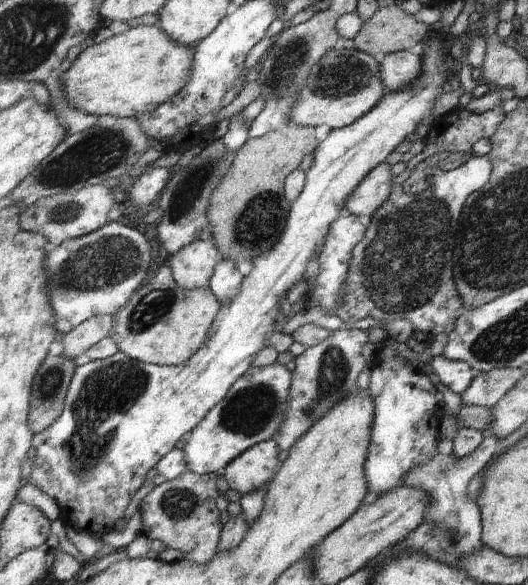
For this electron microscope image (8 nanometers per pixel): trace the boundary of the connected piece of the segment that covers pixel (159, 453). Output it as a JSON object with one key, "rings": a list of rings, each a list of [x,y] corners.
{"rings":[[[441,32],[431,35],[430,39],[424,43],[423,53],[421,54],[422,74],[420,75],[420,78],[412,81],[403,89],[390,91],[385,95],[383,101],[377,104],[371,112],[363,115],[363,117],[360,117],[351,125],[342,128],[335,128],[334,130],[332,129],[329,132],[329,135],[320,142],[319,147],[317,147],[316,151],[313,153],[314,159],[311,167],[305,171],[307,174],[307,181],[304,185],[303,191],[289,207],[290,214],[288,217],[288,223],[284,227],[284,235],[282,233],[280,242],[276,243],[275,248],[271,248],[268,252],[263,252],[260,256],[255,256],[251,261],[249,261],[251,271],[243,278],[242,288],[239,295],[235,299],[232,299],[230,302],[224,303],[221,306],[220,312],[217,314],[216,321],[212,325],[211,332],[209,332],[208,339],[204,341],[204,344],[200,347],[200,351],[197,352],[195,356],[184,364],[178,366],[162,366],[159,364],[148,364],[134,360],[126,353],[119,351],[107,359],[91,360],[90,362],[77,367],[73,379],[71,380],[71,385],[69,386],[69,395],[67,395],[67,401],[65,401],[65,411],[63,411],[61,417],[53,423],[50,429],[35,434],[34,440],[32,441],[32,446],[36,450],[35,461],[37,464],[31,473],[31,483],[35,484],[38,488],[41,488],[45,493],[48,493],[58,501],[59,507],[62,511],[61,520],[65,524],[75,528],[76,530],[87,530],[89,532],[93,532],[94,535],[99,536],[113,531],[113,529],[115,529],[115,521],[125,518],[125,511],[127,511],[127,507],[131,505],[131,501],[133,501],[135,493],[137,493],[137,491],[141,489],[141,485],[145,483],[147,473],[149,473],[153,467],[157,468],[160,461],[163,460],[169,452],[172,452],[174,447],[177,447],[177,443],[179,443],[187,433],[191,433],[201,423],[201,421],[205,419],[205,416],[208,415],[209,411],[225,399],[225,396],[228,395],[233,384],[235,384],[237,380],[240,380],[241,377],[243,377],[253,367],[253,361],[255,361],[253,357],[255,357],[261,349],[265,349],[267,346],[273,347],[278,353],[285,353],[285,351],[289,351],[289,349],[291,349],[291,345],[295,343],[295,338],[292,334],[281,332],[281,329],[277,326],[277,315],[279,315],[279,311],[281,311],[281,301],[283,301],[283,299],[287,299],[287,293],[293,289],[293,285],[297,285],[297,283],[303,279],[303,275],[305,275],[305,271],[307,271],[309,261],[311,261],[313,257],[317,257],[319,260],[319,255],[321,253],[319,251],[322,251],[326,244],[326,237],[332,227],[332,223],[336,219],[339,219],[339,217],[344,213],[347,213],[347,200],[353,195],[353,192],[357,187],[361,185],[361,182],[378,165],[385,163],[385,161],[387,161],[387,157],[389,157],[389,155],[391,155],[391,153],[393,153],[393,151],[395,151],[395,149],[397,149],[397,147],[399,147],[399,145],[401,145],[401,143],[403,143],[411,133],[415,133],[415,131],[417,131],[417,127],[419,127],[425,119],[432,122],[434,121],[432,115],[434,114],[434,106],[436,105],[437,98],[443,93],[441,91],[441,89],[443,89],[443,85],[449,82],[454,74],[454,71],[450,69],[450,65],[448,64],[448,57],[451,58],[451,46],[453,42],[452,38],[448,35],[443,35]]]}

